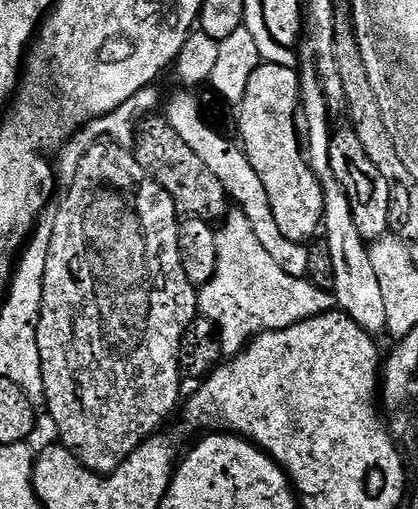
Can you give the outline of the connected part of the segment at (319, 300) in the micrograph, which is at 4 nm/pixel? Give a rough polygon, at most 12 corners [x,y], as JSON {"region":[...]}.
{"region":[[243,211],[215,231],[199,314],[226,355],[334,309],[283,272]]}

